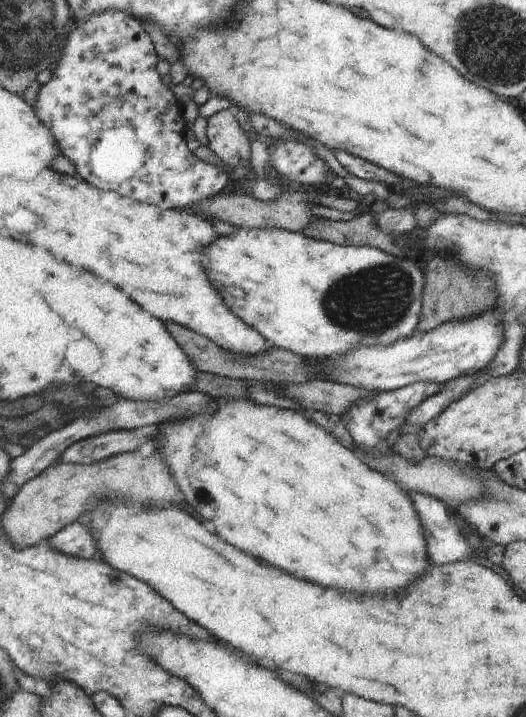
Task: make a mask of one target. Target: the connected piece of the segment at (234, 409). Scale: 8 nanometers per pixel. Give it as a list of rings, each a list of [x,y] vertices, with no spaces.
[[[223,398],[211,412],[205,412],[201,416],[195,416],[191,420],[183,422],[165,422],[167,426],[157,436],[155,444],[167,458],[167,464],[175,472],[175,478],[179,486],[183,488],[185,496],[191,498],[191,506],[203,514],[207,520],[211,520],[219,532],[223,534],[223,540],[229,544],[235,544],[235,548],[243,548],[243,552],[251,552],[251,556],[259,556],[261,560],[267,560],[269,564],[275,564],[277,568],[283,568],[285,572],[291,572],[291,576],[299,576],[299,580],[311,580],[315,584],[323,584],[323,588],[339,588],[343,592],[355,592],[359,596],[363,594],[375,594],[375,596],[395,596],[397,592],[405,590],[407,584],[415,582],[425,568],[429,568],[427,554],[423,554],[423,528],[419,526],[417,512],[413,508],[411,496],[393,482],[387,474],[373,470],[363,458],[359,458],[357,452],[345,448],[339,444],[331,434],[327,434],[321,426],[311,422],[299,412],[291,410],[279,410],[273,406],[261,406],[255,404],[251,398]]]

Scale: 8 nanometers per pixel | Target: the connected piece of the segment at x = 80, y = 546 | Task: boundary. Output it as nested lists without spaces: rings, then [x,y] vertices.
[[[83,522],[71,524],[63,532],[59,532],[51,542],[61,552],[67,552],[67,554],[73,554],[73,556],[77,554],[77,556],[83,556],[83,558],[93,558],[97,554],[97,548],[99,548],[99,542],[95,540],[93,532]]]

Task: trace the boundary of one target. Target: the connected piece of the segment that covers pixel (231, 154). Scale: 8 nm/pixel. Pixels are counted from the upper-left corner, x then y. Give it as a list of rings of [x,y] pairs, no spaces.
[[[225,110],[207,118],[209,150],[227,166],[245,166],[251,160],[251,140],[245,136],[233,114],[235,110]]]

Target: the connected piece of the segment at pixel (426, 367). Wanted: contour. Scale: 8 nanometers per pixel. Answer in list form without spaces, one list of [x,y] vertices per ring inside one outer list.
[[[485,312],[477,318],[443,322],[439,328],[413,334],[405,340],[397,340],[391,346],[375,346],[375,348],[357,348],[347,356],[339,356],[333,360],[319,360],[325,364],[325,378],[329,382],[357,386],[373,392],[393,392],[415,382],[437,382],[447,384],[459,376],[469,376],[481,372],[499,350],[503,340],[501,328],[497,328],[495,312]]]

